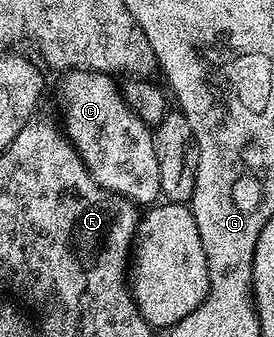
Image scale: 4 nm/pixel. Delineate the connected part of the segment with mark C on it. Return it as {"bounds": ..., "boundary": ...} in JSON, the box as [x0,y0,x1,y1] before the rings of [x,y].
{"bounds":[61,71,160,205],"boundary":[[[68,71],[62,79],[62,119],[61,126],[66,132],[70,144],[80,153],[88,173],[104,189],[122,195],[135,205],[154,205],[159,202],[160,165],[156,161],[154,133],[144,120],[136,117],[132,109],[124,101],[121,86],[113,83],[111,76],[105,71]]]}

